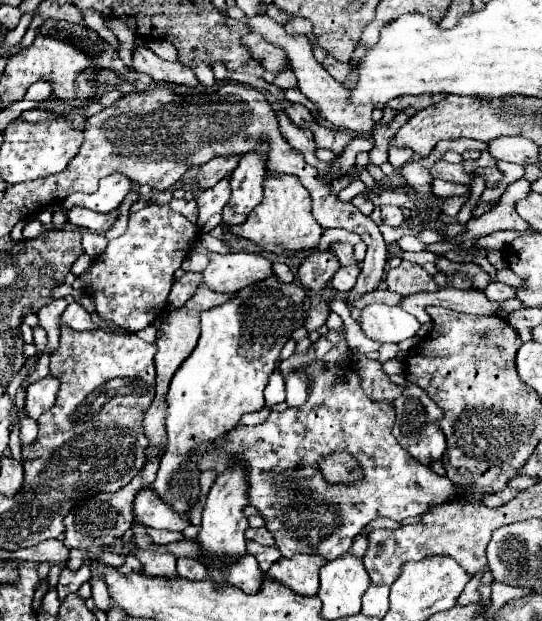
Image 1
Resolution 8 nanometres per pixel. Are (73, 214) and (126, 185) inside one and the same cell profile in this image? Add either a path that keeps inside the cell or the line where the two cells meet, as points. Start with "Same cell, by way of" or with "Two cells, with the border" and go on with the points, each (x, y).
Two cells, with the border (67, 209), (73, 207), (84, 207), (104, 214), (110, 213), (112, 212), (112, 210), (118, 209)

